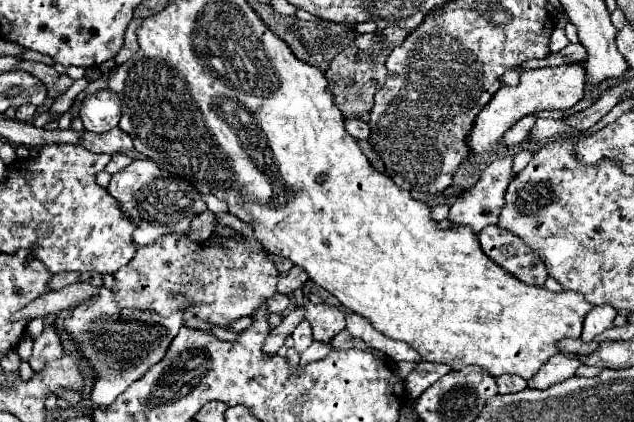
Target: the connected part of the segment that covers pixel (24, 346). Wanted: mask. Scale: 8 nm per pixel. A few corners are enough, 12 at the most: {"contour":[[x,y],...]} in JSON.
{"contour":[[25,334],[18,343],[16,352],[21,359],[28,361],[33,340]]}

